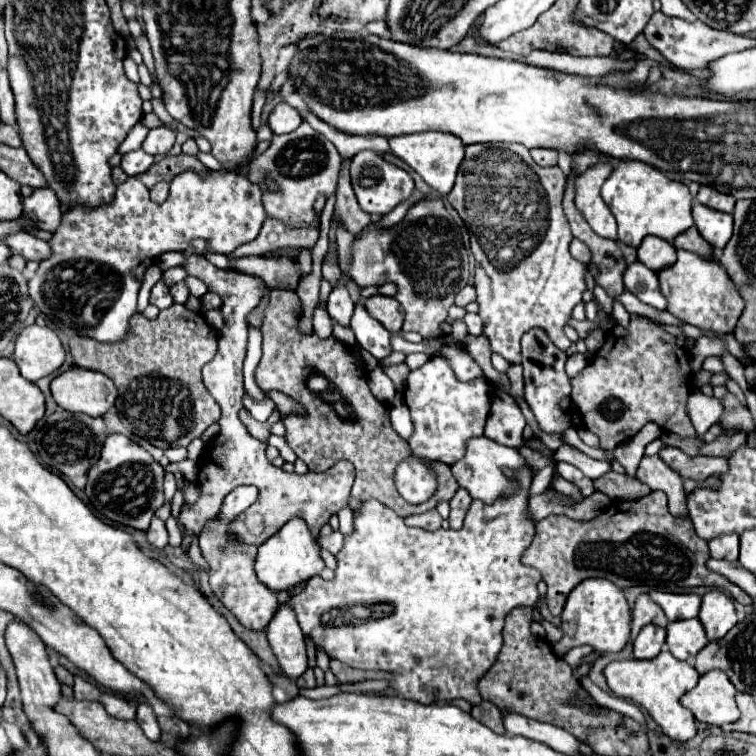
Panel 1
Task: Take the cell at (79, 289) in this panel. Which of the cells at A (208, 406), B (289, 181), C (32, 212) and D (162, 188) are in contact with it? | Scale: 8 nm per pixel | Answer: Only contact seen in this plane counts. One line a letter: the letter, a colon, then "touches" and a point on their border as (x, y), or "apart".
A: touches (106, 342)
B: touches (263, 204)
C: touches (60, 221)
D: touches (162, 201)

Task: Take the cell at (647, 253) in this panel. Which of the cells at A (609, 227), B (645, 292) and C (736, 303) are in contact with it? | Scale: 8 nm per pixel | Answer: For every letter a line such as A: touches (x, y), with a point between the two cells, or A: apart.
A: apart
B: touches (647, 266)
C: touches (671, 264)

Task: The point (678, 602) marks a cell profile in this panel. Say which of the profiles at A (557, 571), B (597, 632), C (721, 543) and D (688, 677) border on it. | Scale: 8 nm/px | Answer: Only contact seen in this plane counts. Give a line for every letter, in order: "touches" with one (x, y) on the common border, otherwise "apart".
A: touches (671, 590)
B: apart
C: apart
D: apart

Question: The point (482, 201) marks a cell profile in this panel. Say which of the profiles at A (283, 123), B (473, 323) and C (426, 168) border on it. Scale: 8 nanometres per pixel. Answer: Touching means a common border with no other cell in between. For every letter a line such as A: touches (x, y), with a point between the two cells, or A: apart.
A: apart
B: touches (482, 323)
C: touches (457, 170)

